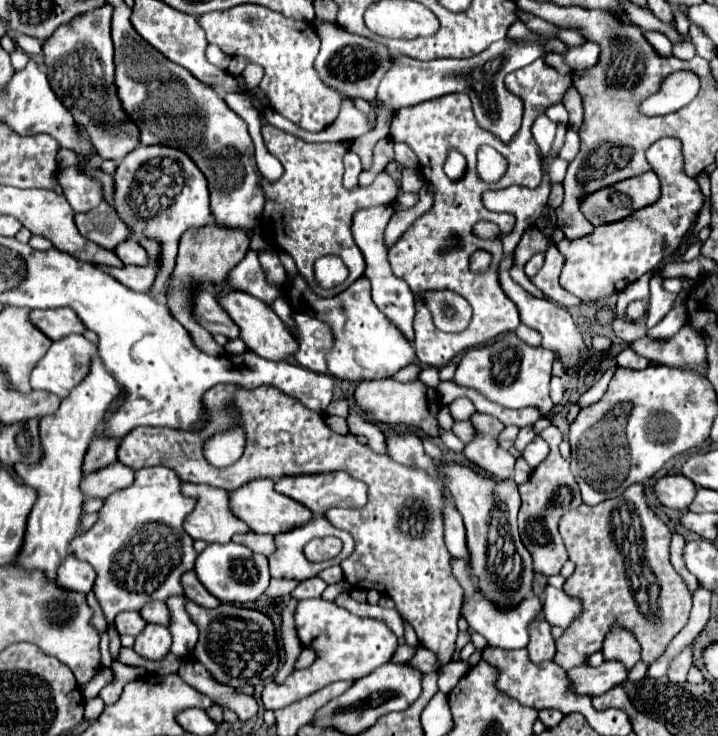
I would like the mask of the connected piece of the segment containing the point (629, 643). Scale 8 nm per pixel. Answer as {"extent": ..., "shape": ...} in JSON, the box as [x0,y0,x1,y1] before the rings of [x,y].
{"extent":[602,626,640,668],"shape":[[[612,626],[610,634],[604,638],[602,654],[606,660],[618,660],[626,668],[632,668],[640,660],[640,646],[630,630],[622,626]]]}

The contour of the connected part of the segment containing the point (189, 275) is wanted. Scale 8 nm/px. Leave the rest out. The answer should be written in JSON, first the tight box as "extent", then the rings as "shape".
{"extent":[166,224,250,356],"shape":[[[208,224],[200,230],[186,230],[186,234],[180,240],[180,250],[178,250],[178,258],[176,258],[176,268],[170,276],[170,286],[166,290],[166,304],[170,314],[190,332],[194,344],[212,356],[220,356],[224,352],[222,346],[218,346],[212,338],[212,334],[202,328],[198,324],[198,320],[194,318],[194,286],[202,284],[222,284],[230,270],[246,256],[250,248],[250,238],[246,230],[228,230],[228,228],[220,228],[214,224]]]}

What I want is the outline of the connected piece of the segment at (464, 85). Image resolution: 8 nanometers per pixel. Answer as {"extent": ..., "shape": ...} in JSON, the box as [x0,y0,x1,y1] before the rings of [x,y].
{"extent":[378,38,544,140],"shape":[[[508,38],[494,42],[482,54],[466,58],[466,60],[442,58],[442,60],[422,62],[402,54],[392,54],[392,66],[380,82],[378,98],[384,102],[384,108],[398,110],[402,106],[412,106],[424,100],[440,98],[444,94],[466,92],[474,104],[474,114],[478,118],[478,124],[484,130],[498,134],[500,138],[506,136],[506,140],[510,140],[518,132],[522,122],[522,100],[504,88],[504,76],[512,70],[528,66],[530,62],[538,60],[542,54],[544,54],[544,48],[540,46],[540,42],[518,44]]]}

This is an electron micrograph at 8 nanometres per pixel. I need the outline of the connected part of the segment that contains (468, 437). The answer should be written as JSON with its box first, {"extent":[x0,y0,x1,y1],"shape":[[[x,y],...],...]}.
{"extent":[452,422,476,444],"shape":[[[454,422],[454,426],[452,426],[452,432],[464,442],[464,444],[468,444],[468,442],[472,442],[474,438],[476,438],[476,428],[472,426],[472,422]]]}

